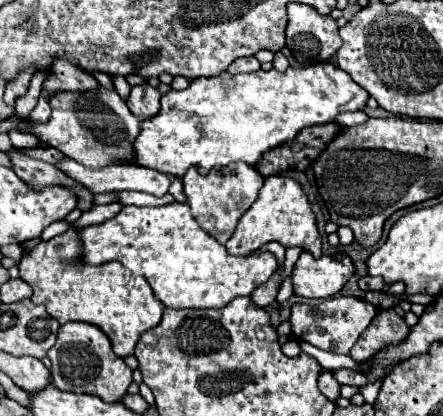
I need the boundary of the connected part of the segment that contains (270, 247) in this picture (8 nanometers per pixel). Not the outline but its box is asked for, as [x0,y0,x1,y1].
[254,241,286,270]

